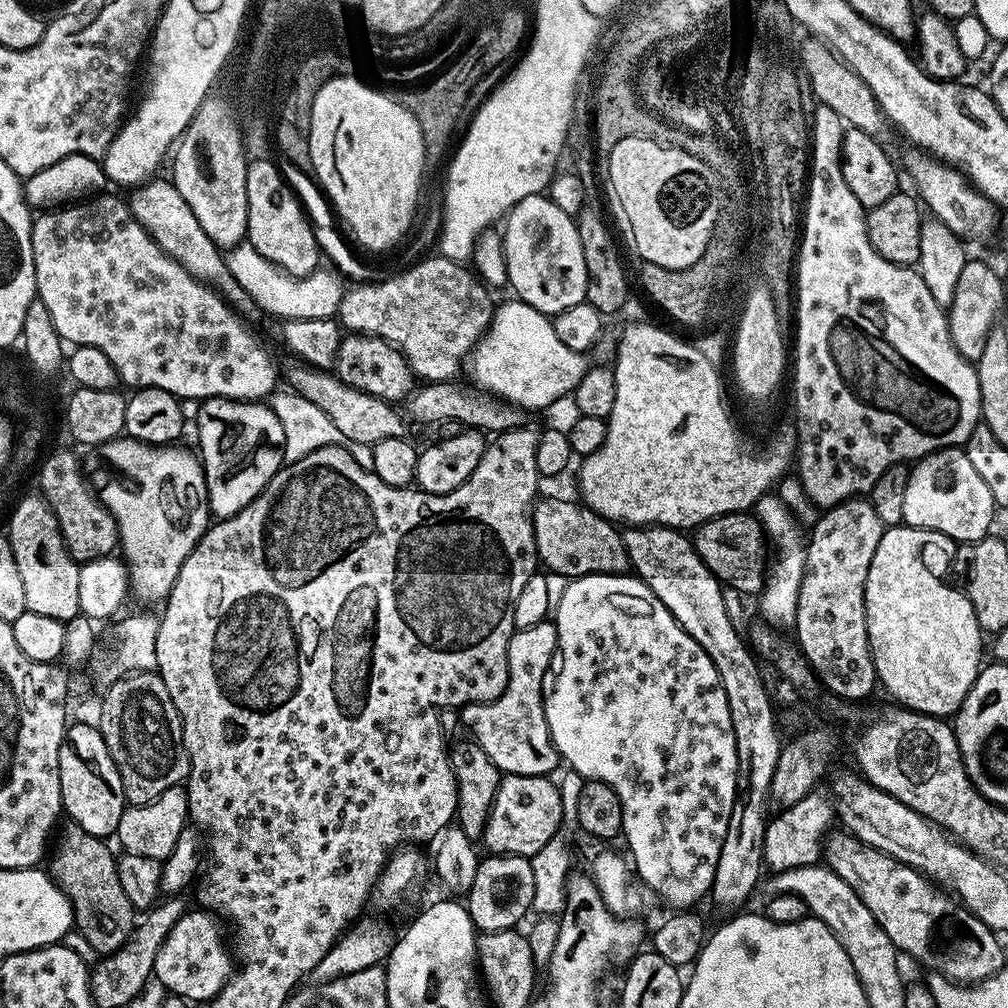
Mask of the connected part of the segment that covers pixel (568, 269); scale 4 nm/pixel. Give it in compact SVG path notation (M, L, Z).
M541 194L522 198L503 224L504 244L495 236L495 231L489 230L477 240L472 251L471 263L485 285L500 288L508 280L516 291L513 292L515 299L545 314L585 303L588 294L586 258L582 258L582 242L573 217L558 210L547 195Z

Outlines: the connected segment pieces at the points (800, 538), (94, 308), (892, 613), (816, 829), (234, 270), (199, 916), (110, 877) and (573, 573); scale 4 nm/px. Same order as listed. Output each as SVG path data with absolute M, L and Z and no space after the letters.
M769 494L756 503L754 515L763 526L767 539L776 547L776 561L771 561L770 571L766 576L764 591L759 593L760 612L769 625L796 623L796 607L798 606L798 592L804 577L804 554L806 551L806 536L802 525L793 516L791 509L780 500L776 494Z
M104 195L41 211L32 222L36 294L50 310L60 339L72 346L85 344L102 350L114 362L119 383L129 384L132 390L161 388L184 402L203 402L215 396L260 402L271 397L277 387L276 364L267 346L244 321L247 319L215 288L195 280L162 251L132 217L132 209L123 199Z
M907 526L885 528L882 542L878 542L878 550L874 550L864 587L868 645L879 687L885 688L897 700L895 703L908 711L937 718L955 717L985 659L985 637L974 614L974 606L970 606L968 597L959 587L951 588L940 577L947 574L948 568L950 572L957 547L957 541L934 530Z
M820 790L810 791L802 802L794 802L794 806L777 811L777 816L775 813L769 819L764 839L764 863L773 873L821 863L822 845L833 827L832 820L834 824L833 801L825 793L824 796Z
M241 242L231 249L226 256L230 274L246 290L246 294L255 302L262 313L269 312L272 316L280 316L281 321L301 320L302 318L322 318L327 320L335 317L342 295L341 277L335 271L317 270L308 276L291 276L274 262L262 258L258 250L247 242Z
M185 911L184 917L170 930L166 942L162 942L162 950L158 950L158 958L154 962L154 980L165 988L165 993L181 996L183 1000L210 1002L231 978L234 960L224 949L224 940L216 925L217 917L211 911L199 911Z
M71 822L59 829L54 840L50 875L56 885L68 895L72 904L75 931L80 932L98 954L117 952L128 942L132 929L138 923L137 909L132 907L122 882L118 882L117 857L107 848L105 841L94 834L86 834L82 826Z
M537 499L532 510L532 529L536 539L536 555L539 563L543 567L545 564L548 572L556 572L560 576L569 578L589 576L590 574L627 573L630 565L621 529L612 521L599 516L594 510L584 507L583 503L573 500Z

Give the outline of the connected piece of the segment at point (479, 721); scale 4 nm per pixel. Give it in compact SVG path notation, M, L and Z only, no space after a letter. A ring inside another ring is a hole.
M551 619L513 631L508 643L506 690L497 700L488 704L469 704L463 709L464 724L472 731L471 739L479 748L486 750L490 762L494 762L501 773L509 776L548 776L558 765L555 751L532 752L532 748L539 744L548 746L552 743L550 730L546 726L544 693L546 677L553 667L557 652L556 626ZM496 748L501 748L504 752L496 752ZM511 748L512 752L508 752Z

